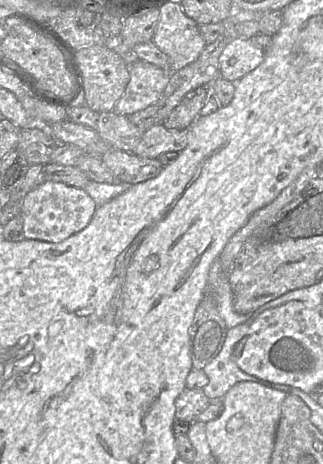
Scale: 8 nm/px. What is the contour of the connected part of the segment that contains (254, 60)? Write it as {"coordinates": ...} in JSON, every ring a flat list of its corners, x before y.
{"coordinates":[[232,40,219,56,220,76,236,83,258,67,265,58,265,50,249,40]]}

